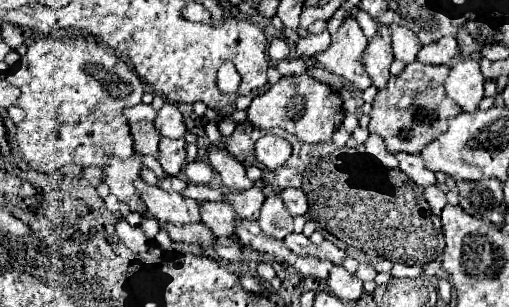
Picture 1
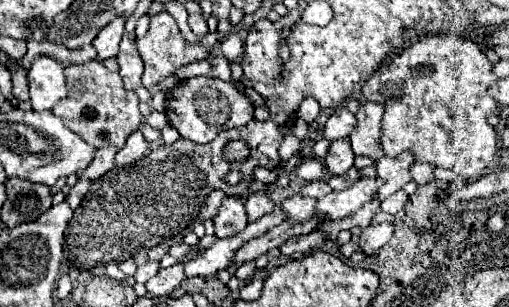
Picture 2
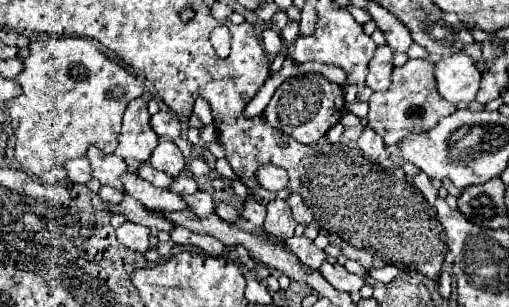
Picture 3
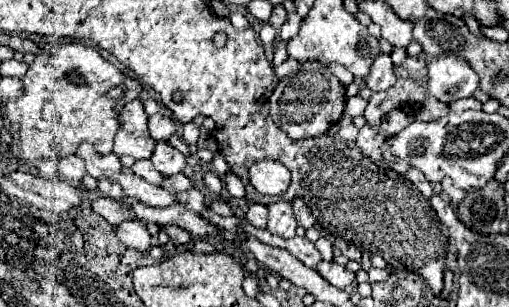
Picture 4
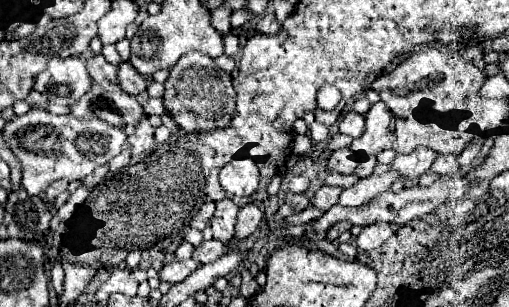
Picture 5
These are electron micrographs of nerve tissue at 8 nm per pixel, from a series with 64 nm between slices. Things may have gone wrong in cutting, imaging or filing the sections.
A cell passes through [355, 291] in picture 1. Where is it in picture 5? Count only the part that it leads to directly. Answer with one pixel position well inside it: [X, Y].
[175, 272]

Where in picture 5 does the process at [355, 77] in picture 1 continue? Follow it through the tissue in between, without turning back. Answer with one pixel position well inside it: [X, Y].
[183, 25]

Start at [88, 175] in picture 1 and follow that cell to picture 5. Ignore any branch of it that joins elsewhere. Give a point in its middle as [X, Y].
[444, 165]

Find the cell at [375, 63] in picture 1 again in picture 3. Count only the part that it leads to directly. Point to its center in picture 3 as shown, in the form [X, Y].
[381, 68]

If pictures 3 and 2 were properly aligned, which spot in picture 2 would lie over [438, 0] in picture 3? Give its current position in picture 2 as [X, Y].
[70, 0]

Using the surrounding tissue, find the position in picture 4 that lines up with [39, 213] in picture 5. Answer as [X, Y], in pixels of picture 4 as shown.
[469, 213]

